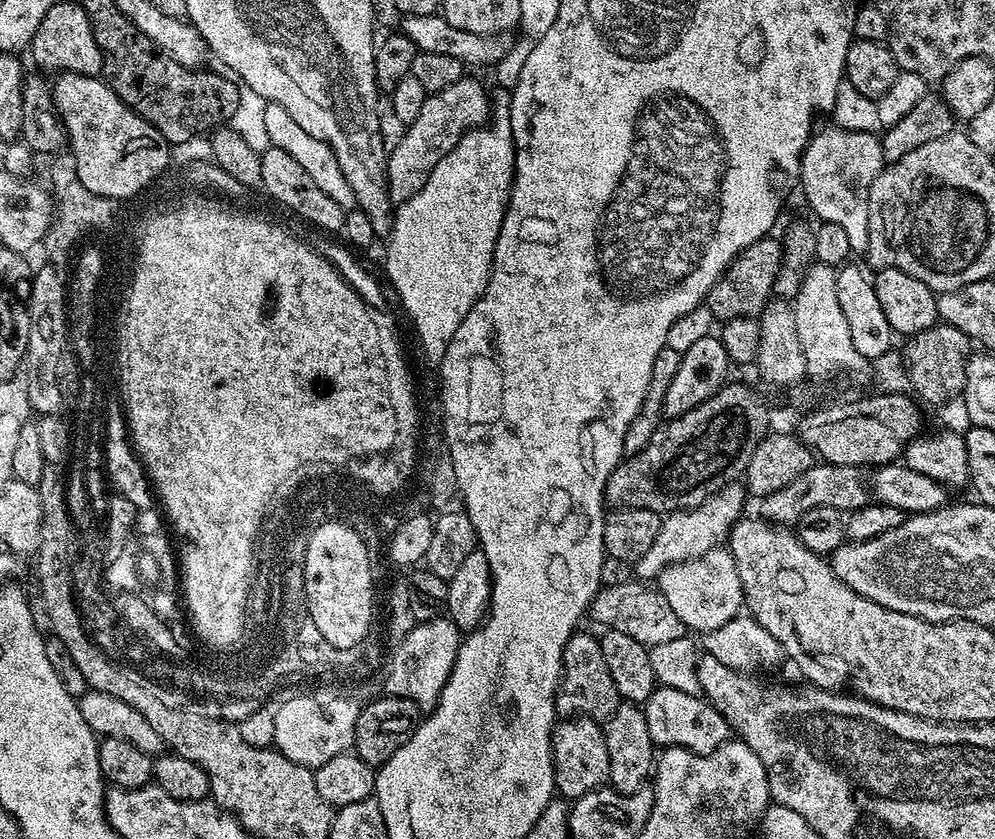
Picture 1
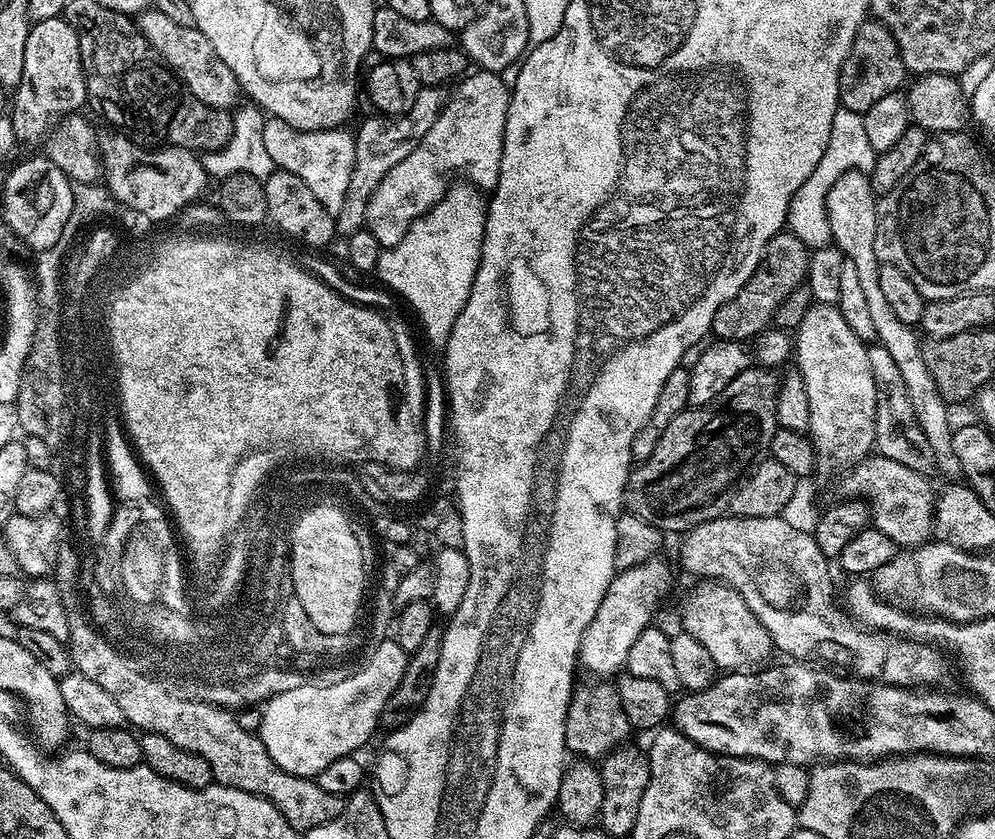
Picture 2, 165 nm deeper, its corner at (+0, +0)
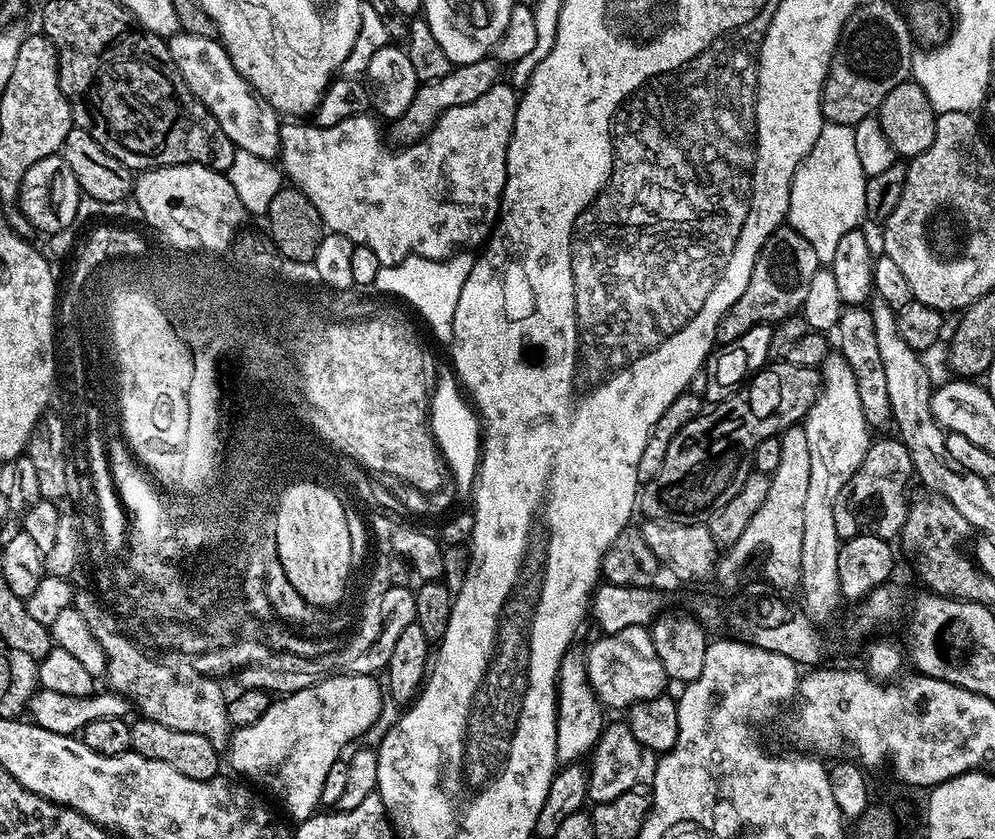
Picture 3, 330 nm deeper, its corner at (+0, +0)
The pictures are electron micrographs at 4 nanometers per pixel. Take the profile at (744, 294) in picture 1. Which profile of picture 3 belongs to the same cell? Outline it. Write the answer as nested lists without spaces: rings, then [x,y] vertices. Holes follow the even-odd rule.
[[[787,226],[774,229],[760,248],[754,270],[750,270],[750,282],[746,282],[746,290],[742,290],[742,298],[738,298],[738,302],[726,310],[722,322],[718,322],[716,344],[729,344],[754,330],[754,326],[775,326],[787,316],[797,315],[804,307],[806,290],[810,290],[810,282],[821,266],[818,254],[814,254],[810,242],[806,242],[802,234]]]

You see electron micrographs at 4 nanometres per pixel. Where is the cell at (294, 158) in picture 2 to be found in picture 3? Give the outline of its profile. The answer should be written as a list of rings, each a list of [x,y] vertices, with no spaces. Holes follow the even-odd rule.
[[[497,82],[486,94],[468,102],[465,105],[456,105],[447,109],[436,118],[432,127],[425,132],[419,140],[412,144],[405,144],[400,147],[387,148],[385,137],[380,137],[380,128],[375,124],[377,121],[371,115],[352,116],[346,118],[336,126],[326,126],[320,128],[313,122],[284,122],[279,125],[280,130],[280,154],[279,163],[282,165],[282,172],[285,177],[295,187],[300,189],[310,202],[314,202],[314,210],[318,210],[320,221],[323,222],[328,232],[337,232],[350,238],[355,245],[369,247],[374,250],[375,257],[378,258],[380,267],[394,266],[402,262],[407,256],[421,256],[431,260],[447,260],[450,256],[455,256],[461,250],[476,250],[481,247],[491,236],[493,228],[496,226],[496,218],[500,214],[500,199],[506,186],[506,154],[510,146],[510,138],[514,130],[514,118],[516,117],[516,106],[518,103],[517,89],[511,83]]]

